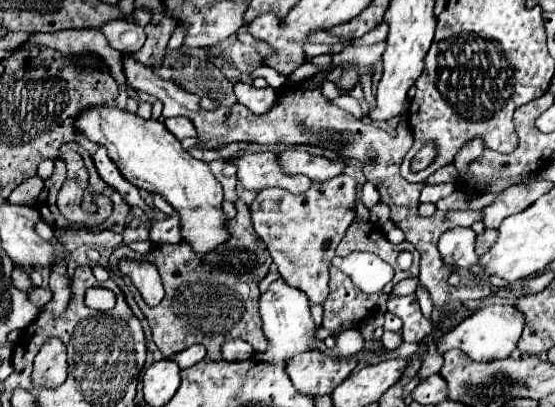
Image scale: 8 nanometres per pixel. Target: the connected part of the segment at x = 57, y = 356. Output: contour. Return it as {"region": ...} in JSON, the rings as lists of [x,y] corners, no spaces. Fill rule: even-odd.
{"region":[[[57,338],[49,339],[34,360],[32,386],[58,388],[68,376],[66,346]]]}

